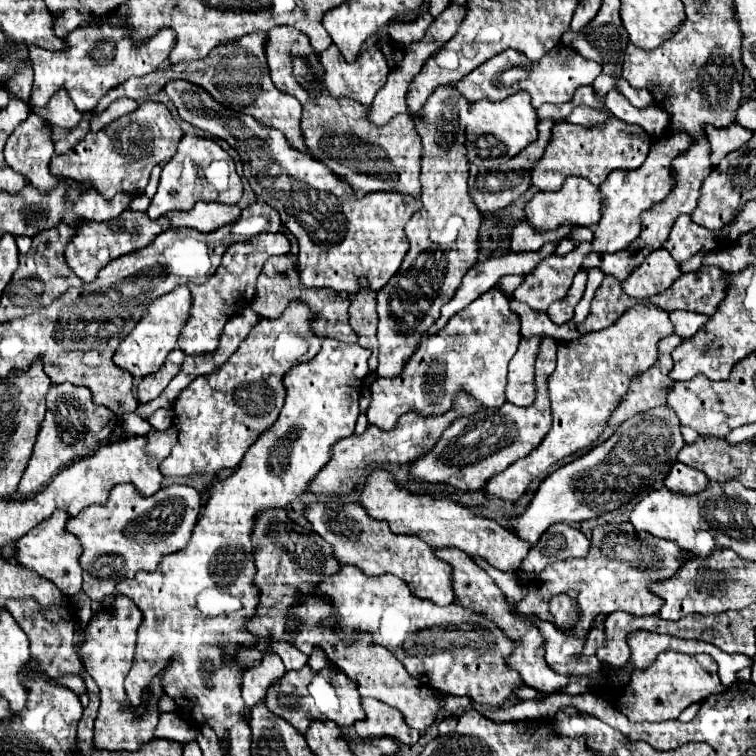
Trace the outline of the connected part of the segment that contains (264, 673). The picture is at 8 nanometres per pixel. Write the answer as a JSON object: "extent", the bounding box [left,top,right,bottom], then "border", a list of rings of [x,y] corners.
{"extent":[241,642,285,718],"border":[[[261,642],[259,650],[263,654],[261,664],[257,668],[241,672],[241,694],[243,694],[243,700],[245,700],[245,712],[243,712],[245,718],[249,716],[249,710],[259,700],[265,698],[267,686],[271,686],[271,682],[275,682],[285,672],[283,660],[271,650],[271,646],[267,642]]]}

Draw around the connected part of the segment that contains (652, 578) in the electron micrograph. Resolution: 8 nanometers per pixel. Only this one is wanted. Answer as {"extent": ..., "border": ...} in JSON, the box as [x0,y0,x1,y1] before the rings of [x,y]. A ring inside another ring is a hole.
{"extent":[515,532,689,636],"border":[[[605,532],[595,546],[589,548],[585,558],[569,558],[563,562],[555,562],[547,566],[535,584],[529,586],[529,594],[515,606],[515,612],[523,618],[539,616],[541,620],[551,620],[549,616],[549,596],[577,590],[577,602],[581,610],[581,620],[575,626],[575,636],[585,636],[591,628],[591,622],[597,614],[611,614],[615,610],[623,610],[635,616],[657,614],[661,608],[661,598],[657,598],[649,586],[653,582],[661,582],[677,574],[677,570],[689,560],[689,554],[669,542],[665,538],[657,538],[653,534],[641,532]],[[681,554],[681,558],[679,558]]]}

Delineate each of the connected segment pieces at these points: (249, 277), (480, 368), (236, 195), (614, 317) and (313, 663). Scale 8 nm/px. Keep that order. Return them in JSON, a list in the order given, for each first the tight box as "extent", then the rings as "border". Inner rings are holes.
[{"extent":[179,232,291,354],"border":[[[283,232],[277,234],[257,234],[257,238],[251,238],[249,242],[235,242],[225,250],[225,258],[221,260],[221,266],[217,272],[205,282],[205,284],[187,284],[193,296],[189,322],[185,322],[181,334],[179,334],[179,348],[185,354],[205,354],[213,352],[217,348],[219,334],[241,306],[245,306],[249,300],[253,300],[255,294],[255,280],[265,264],[265,260],[273,254],[287,254],[291,250],[291,242]]]},{"extent":[367,288,519,430],"border":[[[497,288],[481,294],[469,306],[459,310],[455,316],[449,318],[445,328],[437,334],[429,334],[421,340],[421,346],[411,356],[409,364],[403,368],[403,374],[397,378],[377,378],[371,384],[371,404],[367,408],[367,420],[381,430],[391,430],[397,418],[405,412],[417,412],[421,416],[441,416],[453,410],[453,398],[459,390],[465,390],[469,396],[477,398],[483,408],[499,408],[505,404],[505,376],[507,364],[517,352],[519,344],[519,318],[509,310],[509,300]]]},{"extent":[147,136,243,220],"border":[[[183,136],[177,154],[163,166],[159,188],[147,208],[147,216],[151,220],[157,220],[159,216],[173,210],[189,210],[199,200],[237,204],[241,194],[243,184],[229,154],[223,148],[219,148],[213,140],[205,140],[199,136]]]},{"extent":[577,274,637,332],"border":[[[607,274],[595,292],[587,320],[577,324],[577,330],[595,332],[595,330],[607,328],[613,322],[617,322],[629,308],[633,308],[635,302],[637,300],[629,300],[629,296],[621,290],[621,284],[617,282],[617,278],[609,278]]]},{"extent":[307,646,337,672],"border":[[[317,646],[317,650],[313,650],[313,654],[309,656],[309,662],[307,662],[309,666],[311,666],[311,670],[315,670],[315,672],[319,672],[319,670],[323,670],[323,668],[329,668],[329,670],[337,670],[337,666],[333,666],[333,662],[329,662],[329,658],[325,658],[325,654],[321,654],[321,648]]]}]

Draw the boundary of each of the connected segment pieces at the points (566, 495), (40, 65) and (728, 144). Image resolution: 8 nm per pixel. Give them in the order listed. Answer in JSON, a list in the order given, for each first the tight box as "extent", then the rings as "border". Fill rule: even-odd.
[{"extent":[511,406,685,546],"border":[[[657,406],[645,414],[637,414],[625,420],[609,440],[547,476],[529,508],[519,518],[513,518],[511,526],[523,540],[535,546],[539,536],[555,522],[583,522],[617,510],[619,504],[661,488],[673,462],[677,462],[681,446],[685,446],[681,424],[669,406]]]},{"extent":[27,24,175,112],"border":[[[89,24],[73,30],[73,34],[67,34],[63,40],[67,46],[59,52],[29,46],[29,54],[35,70],[33,90],[27,100],[29,106],[37,106],[37,108],[47,106],[51,96],[59,88],[63,88],[79,112],[91,112],[111,88],[119,86],[121,82],[133,76],[145,76],[157,70],[157,66],[165,62],[169,50],[173,48],[175,34],[171,30],[161,30],[159,34],[135,46],[129,34],[125,34],[125,30],[121,28],[113,28],[109,24],[95,24],[95,26]]]},{"extent":[705,124,753,166],"border":[[[731,124],[727,128],[705,126],[705,130],[707,130],[707,140],[711,144],[711,162],[713,162],[713,166],[717,166],[729,152],[735,152],[743,144],[747,144],[753,136],[751,130],[745,130],[737,124]]]}]

